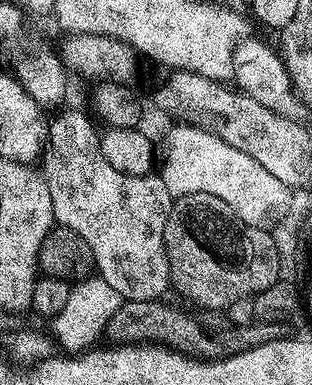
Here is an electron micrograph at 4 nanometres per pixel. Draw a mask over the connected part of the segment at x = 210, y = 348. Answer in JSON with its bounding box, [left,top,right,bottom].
[104,301,224,361]

